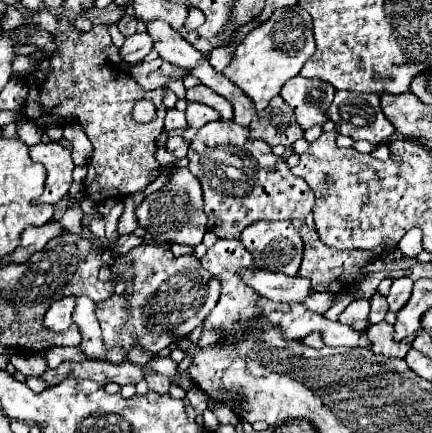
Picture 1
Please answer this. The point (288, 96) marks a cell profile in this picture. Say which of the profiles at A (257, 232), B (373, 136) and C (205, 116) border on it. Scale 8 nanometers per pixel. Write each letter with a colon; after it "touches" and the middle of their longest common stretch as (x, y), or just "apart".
A: apart
B: touches (330, 105)
C: apart

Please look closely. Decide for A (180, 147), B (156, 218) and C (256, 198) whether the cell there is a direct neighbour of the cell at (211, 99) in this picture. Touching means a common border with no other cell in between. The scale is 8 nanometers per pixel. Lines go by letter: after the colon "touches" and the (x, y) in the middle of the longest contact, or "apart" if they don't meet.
A: apart
B: apart
C: touches (225, 120)

